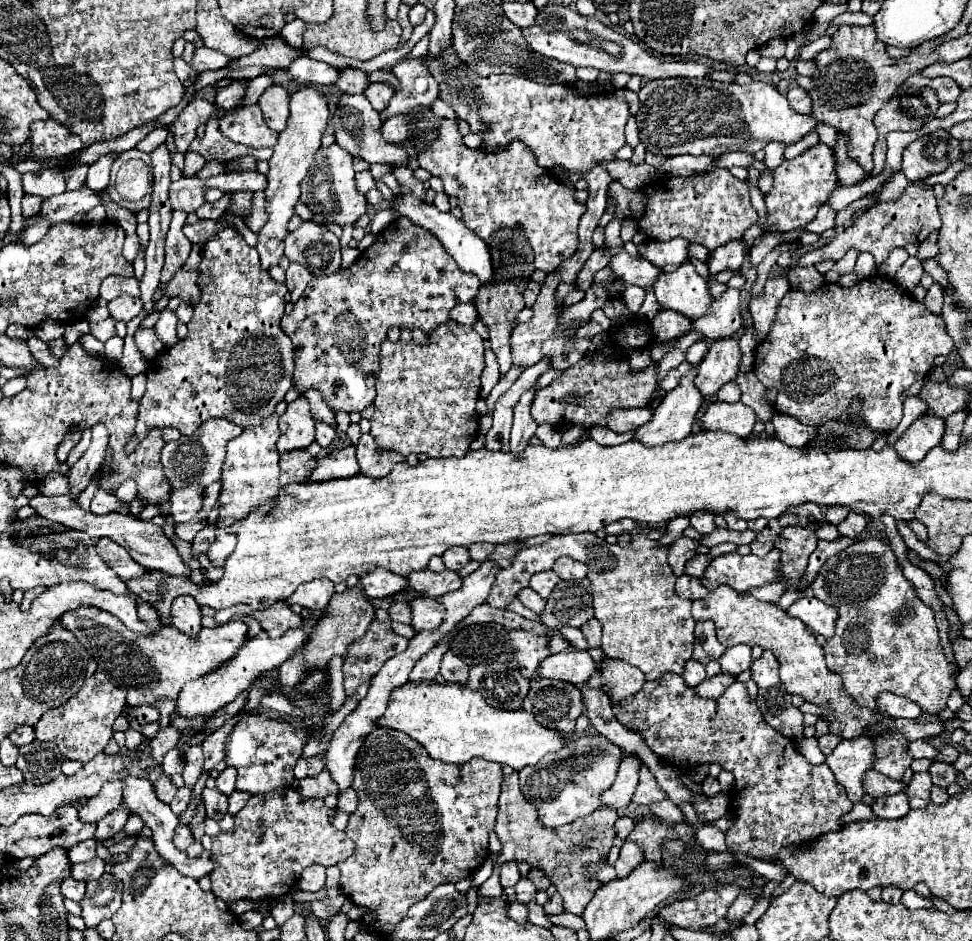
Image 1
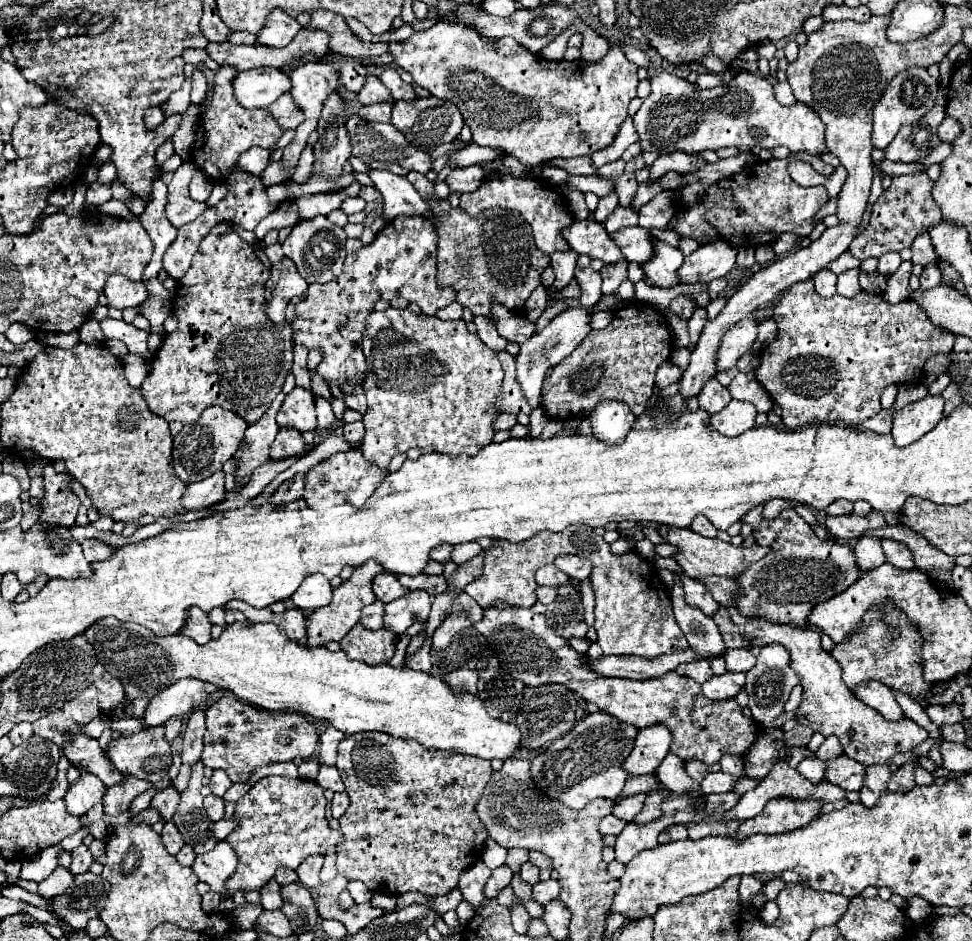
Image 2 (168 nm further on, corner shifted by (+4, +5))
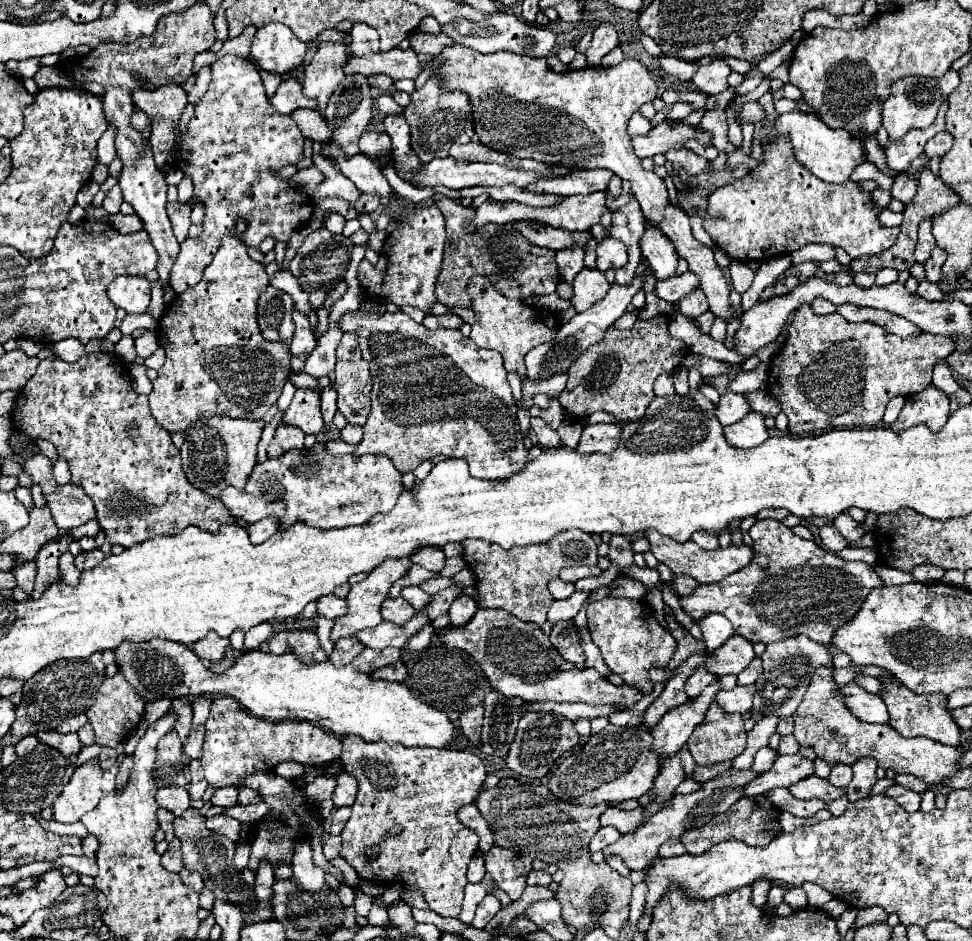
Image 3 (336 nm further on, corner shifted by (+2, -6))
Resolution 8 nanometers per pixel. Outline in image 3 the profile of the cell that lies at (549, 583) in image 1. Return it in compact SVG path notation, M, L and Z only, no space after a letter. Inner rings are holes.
M556 578L556 580L552 580L550 582L550 594L554 596L554 600L564 600L564 598L568 598L568 596L572 596L574 594L574 584L568 584L568 582L562 582L560 578Z

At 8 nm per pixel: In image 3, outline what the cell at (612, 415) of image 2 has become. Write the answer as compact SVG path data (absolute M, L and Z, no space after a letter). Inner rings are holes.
M588 424L580 436L576 452L580 454L610 454L620 442L620 424Z

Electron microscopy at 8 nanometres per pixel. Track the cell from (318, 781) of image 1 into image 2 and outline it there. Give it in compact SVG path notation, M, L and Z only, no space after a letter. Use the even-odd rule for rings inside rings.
M320 765L316 783L318 783L322 789L344 791L344 783L342 783L342 779L340 779L340 773L338 773L336 765Z

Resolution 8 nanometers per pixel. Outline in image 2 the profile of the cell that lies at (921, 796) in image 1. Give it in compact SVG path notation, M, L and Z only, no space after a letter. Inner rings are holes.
M906 763L894 773L888 789L892 793L908 793L910 789L914 789L914 763Z

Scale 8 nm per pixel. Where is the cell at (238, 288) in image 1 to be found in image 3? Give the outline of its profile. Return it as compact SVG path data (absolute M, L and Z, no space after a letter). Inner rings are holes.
M236 236L222 238L220 250L212 264L204 270L204 278L178 294L164 310L156 334L160 346L166 352L166 362L158 370L154 390L150 392L150 410L156 422L168 432L182 432L198 418L210 418L216 414L230 418L254 418L260 420L266 410L278 400L284 384L288 382L290 370L290 348L278 342L262 340L256 322L256 300L268 286L266 270L260 262L254 262L246 254L246 244Z

